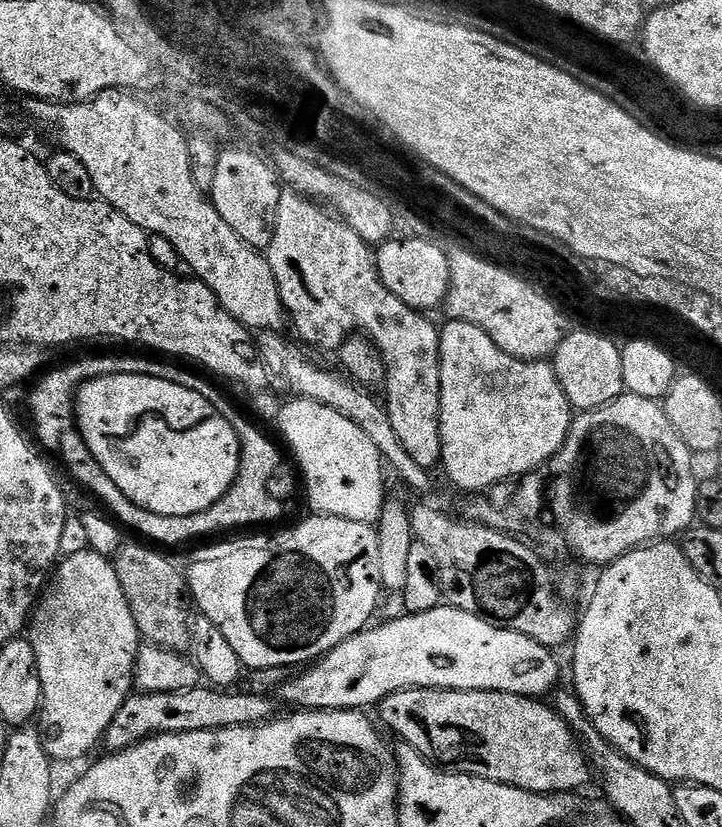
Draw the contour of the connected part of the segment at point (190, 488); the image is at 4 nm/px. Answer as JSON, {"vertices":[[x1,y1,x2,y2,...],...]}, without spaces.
{"vertices":[[138,374,97,376,96,379,87,380,80,386,74,411,76,425,80,428,80,437,86,442,86,446,94,454,94,458,100,463,102,470,106,470,106,476,111,478,114,486,118,486,118,490,122,490,122,494,126,494,126,498,130,498,130,502,142,506,142,510,147,512,166,514,174,518,202,514,221,500,236,485,236,480,240,476,240,439,234,426,230,426,230,422,226,418,222,418,222,414,218,414,218,410,214,410,212,403,206,398,202,398,202,394,198,394,181,384,166,382,166,378,139,376]]}

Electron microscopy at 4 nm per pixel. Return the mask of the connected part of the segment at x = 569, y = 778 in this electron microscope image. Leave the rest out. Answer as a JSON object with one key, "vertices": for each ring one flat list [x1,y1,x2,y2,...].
{"vertices":[[411,688,382,698,378,711,379,723,385,729,388,727,394,735,401,736,407,747,444,770,455,769,465,776,486,778,541,794,572,794,588,780,590,760,585,749,576,745,573,725,561,718,555,707,548,705,547,708,544,702,530,696,505,692,459,692,449,688]]}

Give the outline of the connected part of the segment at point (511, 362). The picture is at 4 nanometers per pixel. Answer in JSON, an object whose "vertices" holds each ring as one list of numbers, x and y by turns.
{"vertices":[[449,319,440,328,440,373,442,374,442,402,440,403,440,437,442,438,442,454,440,464,446,475,452,479,452,484,456,488,461,488,464,492,476,492,472,494,484,494,495,489,503,480,507,482,515,481,522,476,529,476,531,472,543,469,553,456,558,454,558,450,566,442,568,432,572,428,574,419,574,409,567,400,555,370,551,363,541,360,520,360,516,356,506,354,491,341,490,335,470,322]]}

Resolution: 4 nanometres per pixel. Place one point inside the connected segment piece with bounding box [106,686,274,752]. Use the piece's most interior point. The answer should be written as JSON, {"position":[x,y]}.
{"position":[147,714]}

